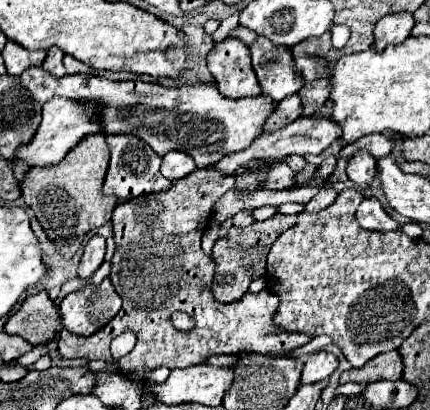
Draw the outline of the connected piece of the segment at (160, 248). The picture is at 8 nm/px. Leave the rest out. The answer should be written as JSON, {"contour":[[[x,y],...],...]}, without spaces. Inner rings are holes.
{"contour":[[[197,168],[193,174],[173,182],[167,190],[159,194],[149,194],[149,196],[139,196],[133,200],[119,202],[115,212],[113,212],[113,232],[115,232],[115,256],[111,260],[111,282],[117,290],[117,294],[123,300],[123,306],[119,314],[97,334],[89,338],[81,338],[71,334],[69,330],[61,330],[59,334],[59,354],[61,358],[89,358],[89,360],[111,360],[111,340],[119,336],[125,330],[135,332],[137,344],[135,348],[119,360],[119,370],[127,378],[133,380],[145,380],[147,374],[157,368],[157,366],[167,366],[167,368],[187,368],[195,364],[203,364],[207,356],[211,354],[239,354],[239,352],[259,352],[259,354],[283,354],[291,352],[299,346],[305,346],[311,342],[311,336],[307,334],[293,334],[287,330],[281,330],[275,326],[273,316],[279,306],[279,296],[269,292],[267,288],[251,294],[247,292],[241,300],[233,304],[219,304],[213,294],[211,294],[211,282],[213,282],[213,272],[215,272],[215,262],[211,256],[207,256],[201,250],[201,236],[205,228],[209,226],[211,210],[215,202],[233,188],[235,178],[219,172],[217,168]],[[173,312],[187,312],[189,316],[195,318],[197,326],[193,332],[179,332],[171,324],[171,314]]]}

